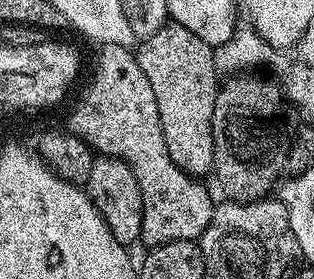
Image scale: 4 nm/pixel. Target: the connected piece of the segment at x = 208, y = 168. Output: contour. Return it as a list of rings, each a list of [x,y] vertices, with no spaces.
[[[171,21],[139,46],[136,60],[142,73],[146,73],[146,81],[150,81],[150,89],[154,89],[154,101],[158,101],[158,121],[162,125],[166,153],[170,153],[170,161],[187,175],[204,177],[212,171],[214,157],[212,122],[218,90],[214,49],[202,37],[190,33],[190,29]]]

